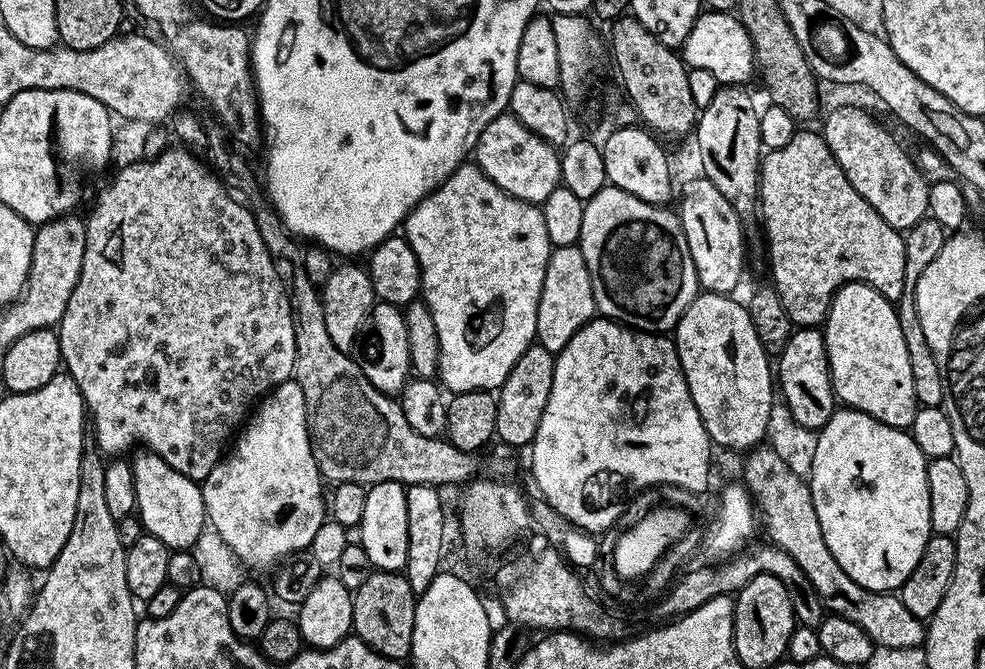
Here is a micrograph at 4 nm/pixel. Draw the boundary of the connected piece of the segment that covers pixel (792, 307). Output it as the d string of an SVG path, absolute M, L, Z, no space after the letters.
M797 130L794 138L790 138L790 142L786 142L786 146L773 148L763 157L760 163L759 214L764 219L764 236L768 239L768 264L772 267L772 280L770 280L770 284L771 287L776 289L778 298L782 302L782 306L792 320L793 325L801 328L815 328L823 325L824 318L828 314L828 305L832 303L832 295L843 284L849 284L855 280L861 280L862 283L868 284L874 290L878 290L878 294L882 294L887 300L898 302L902 298L904 281L908 272L908 250L905 237L897 229L891 228L880 217L878 210L874 210L874 206L870 206L870 202L866 202L866 198L862 198L862 194L858 194L858 190L854 190L850 178L846 178L842 166L838 166L838 162L834 158L834 154L830 154L830 146L826 146L824 137L819 131L804 132L804 130Z

